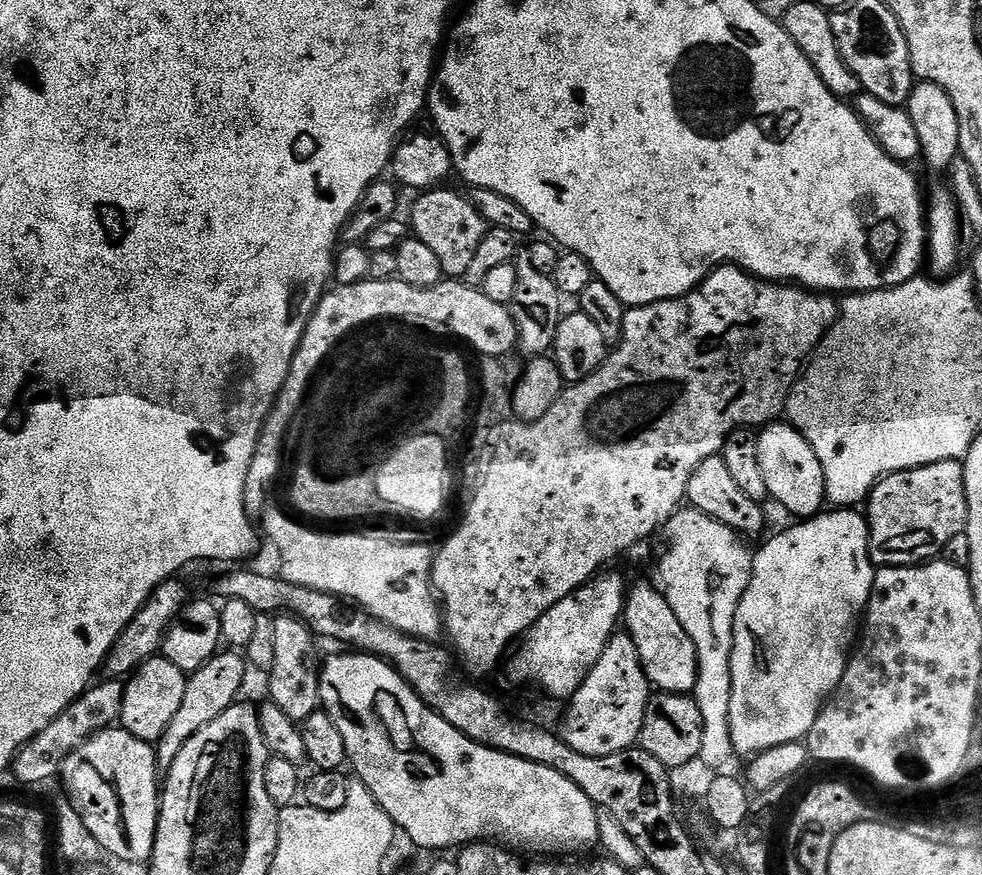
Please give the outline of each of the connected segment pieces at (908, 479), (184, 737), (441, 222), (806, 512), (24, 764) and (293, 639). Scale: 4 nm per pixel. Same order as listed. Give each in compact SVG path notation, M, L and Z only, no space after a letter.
M943 460L885 476L868 495L867 508L873 565L901 568L937 559L950 538L966 526L964 465L959 460Z
M220 650L208 663L188 676L186 698L182 700L182 707L178 710L178 714L174 714L174 722L170 722L166 734L155 745L156 763L161 769L171 768L174 758L182 754L182 746L186 746L186 742L190 742L190 738L194 738L198 730L214 722L218 714L222 714L231 704L241 699L240 691L244 688L244 679L247 678L248 672L250 673L249 665L239 651Z
M448 186L424 190L417 196L420 197L412 204L412 220L410 219L415 239L430 246L430 251L437 256L438 262L442 262L445 277L463 278L466 270L470 270L470 261L474 259L478 245L490 226L467 195L459 196L458 193L451 192Z
M773 422L763 425L758 432L758 466L766 478L769 497L777 500L792 518L815 516L825 507L824 475L820 454L806 442L804 435L793 424Z
M101 679L93 683L78 699L68 706L42 734L38 734L23 744L18 750L18 754L12 760L10 769L11 775L16 775L16 780L20 784L44 784L47 780L52 780L61 775L64 771L66 758L74 754L93 736L102 730L113 727L120 719L120 711L123 708L125 695L124 680Z
M280 614L274 619L274 666L267 673L268 692L271 703L277 704L286 713L286 718L297 722L303 722L310 718L310 714L321 711L320 702L320 670L322 667L322 656L316 653L317 637L307 624L301 622L297 616L291 614Z

